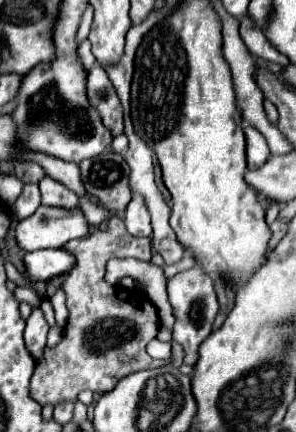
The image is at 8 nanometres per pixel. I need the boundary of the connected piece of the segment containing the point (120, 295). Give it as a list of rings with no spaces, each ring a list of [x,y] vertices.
[[[114,216],[108,220],[106,230],[94,228],[88,236],[70,240],[62,248],[76,258],[74,268],[60,286],[66,294],[70,316],[62,340],[52,348],[44,348],[30,378],[30,396],[42,406],[76,400],[76,394],[82,390],[104,394],[110,392],[122,376],[168,364],[166,360],[154,360],[146,354],[146,344],[156,338],[160,328],[158,310],[150,298],[140,290],[126,290],[104,280],[104,268],[110,258],[150,260],[150,238],[130,236],[122,218]]]

